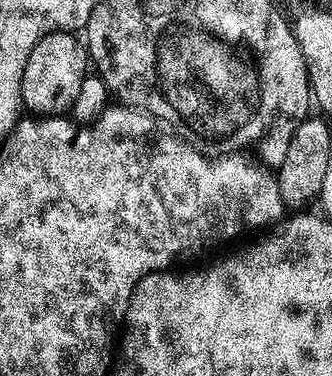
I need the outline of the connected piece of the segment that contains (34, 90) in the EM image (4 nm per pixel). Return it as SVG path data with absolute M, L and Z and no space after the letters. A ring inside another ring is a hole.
M52 33L39 43L35 43L35 51L31 51L31 59L27 59L27 71L21 84L21 104L33 115L65 115L72 110L75 95L79 95L79 83L87 75L85 68L90 68L88 52L80 40L72 33Z

